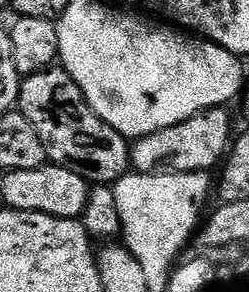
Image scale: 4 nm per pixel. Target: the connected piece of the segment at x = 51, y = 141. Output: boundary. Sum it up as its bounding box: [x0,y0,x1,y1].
[17,65,131,185]

